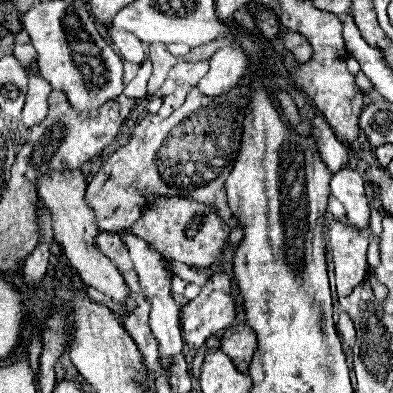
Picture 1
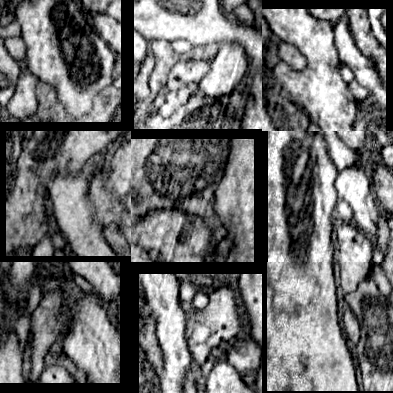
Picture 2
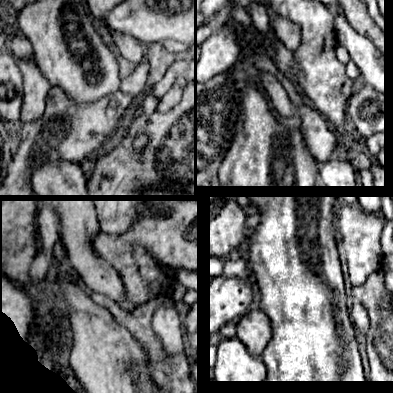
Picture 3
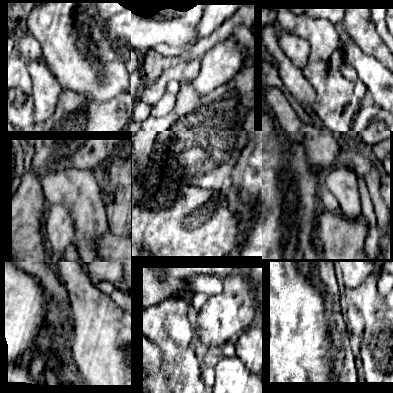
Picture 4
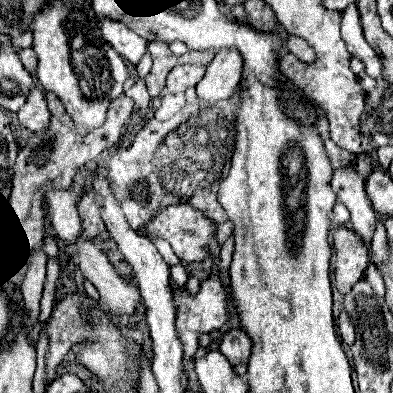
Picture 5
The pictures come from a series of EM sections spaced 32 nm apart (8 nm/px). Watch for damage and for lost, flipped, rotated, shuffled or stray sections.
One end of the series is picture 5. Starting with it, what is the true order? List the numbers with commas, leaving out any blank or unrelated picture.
5, 2, 1, 3, 4

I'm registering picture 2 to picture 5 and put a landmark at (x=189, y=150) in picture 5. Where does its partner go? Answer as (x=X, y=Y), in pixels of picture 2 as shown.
(x=181, y=157)

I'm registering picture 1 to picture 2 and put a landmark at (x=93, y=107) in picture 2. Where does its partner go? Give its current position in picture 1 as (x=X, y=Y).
(x=104, y=116)

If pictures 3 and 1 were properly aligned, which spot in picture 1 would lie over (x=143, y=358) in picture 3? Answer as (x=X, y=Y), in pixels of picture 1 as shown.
(x=141, y=354)

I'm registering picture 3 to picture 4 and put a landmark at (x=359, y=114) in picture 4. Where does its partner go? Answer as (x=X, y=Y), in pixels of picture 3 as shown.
(x=351, y=95)

